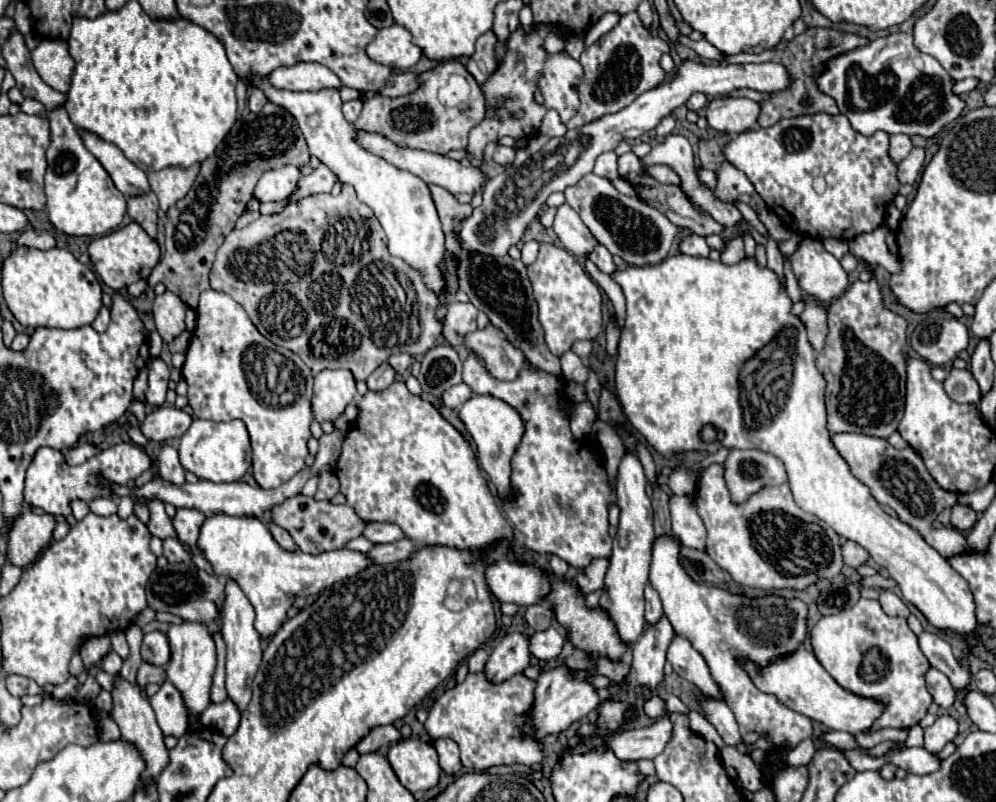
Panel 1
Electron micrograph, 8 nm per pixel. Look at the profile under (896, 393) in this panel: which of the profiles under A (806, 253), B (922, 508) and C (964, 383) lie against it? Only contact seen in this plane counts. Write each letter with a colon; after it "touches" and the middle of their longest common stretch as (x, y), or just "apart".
A: touches (842, 293)
B: touches (860, 433)
C: apart

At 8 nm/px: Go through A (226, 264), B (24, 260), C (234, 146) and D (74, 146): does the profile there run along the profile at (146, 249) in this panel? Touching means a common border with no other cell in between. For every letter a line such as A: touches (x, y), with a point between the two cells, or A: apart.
A: apart
B: touches (93, 269)
C: touches (154, 267)
D: touches (105, 233)

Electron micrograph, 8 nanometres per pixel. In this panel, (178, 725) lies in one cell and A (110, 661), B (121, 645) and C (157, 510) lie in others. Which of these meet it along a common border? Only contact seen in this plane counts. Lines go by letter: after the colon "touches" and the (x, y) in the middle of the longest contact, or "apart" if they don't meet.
A: apart
B: apart
C: apart

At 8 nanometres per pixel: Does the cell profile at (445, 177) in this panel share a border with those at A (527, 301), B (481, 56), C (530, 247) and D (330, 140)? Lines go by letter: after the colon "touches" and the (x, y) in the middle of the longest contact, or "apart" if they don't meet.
A: touches (442, 187)
B: apart
C: apart
D: touches (387, 161)

